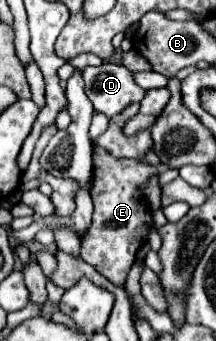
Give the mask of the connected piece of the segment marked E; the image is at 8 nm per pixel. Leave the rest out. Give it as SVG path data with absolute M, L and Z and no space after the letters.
M93 113L91 121L91 143L93 143L93 185L91 195L95 203L91 227L81 235L79 257L93 265L113 285L123 287L131 265L135 263L137 251L145 245L149 231L153 229L153 215L149 203L143 197L143 187L151 179L151 173L159 175L159 169L139 159L117 159L99 147L95 141L107 131L109 119L103 113Z

